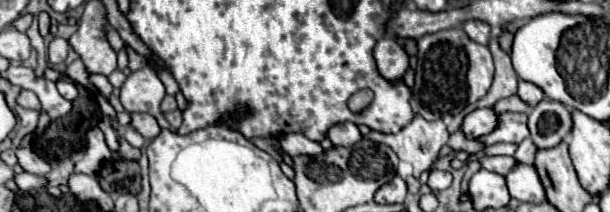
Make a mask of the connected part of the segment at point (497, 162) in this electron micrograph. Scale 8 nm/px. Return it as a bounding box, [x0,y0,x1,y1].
[479,156,515,174]

